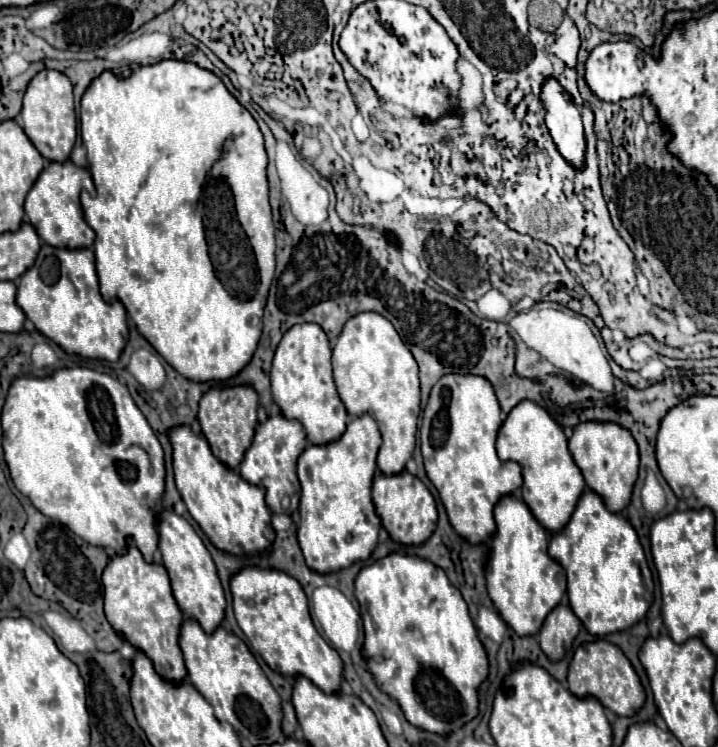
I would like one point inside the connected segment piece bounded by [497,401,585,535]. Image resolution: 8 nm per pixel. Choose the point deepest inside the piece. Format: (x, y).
(552, 483)

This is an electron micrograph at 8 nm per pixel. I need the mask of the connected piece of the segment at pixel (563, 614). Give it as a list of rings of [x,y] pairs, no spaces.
[[[559,605],[549,613],[539,633],[541,651],[547,655],[549,661],[561,661],[565,657],[565,653],[573,645],[573,639],[579,633],[579,627],[579,619],[565,605]]]

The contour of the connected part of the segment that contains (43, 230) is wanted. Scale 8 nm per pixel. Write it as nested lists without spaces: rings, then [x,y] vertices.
[[[71,161],[65,163],[49,163],[47,169],[41,171],[39,179],[31,187],[25,199],[25,215],[37,235],[49,243],[51,247],[65,247],[65,249],[89,249],[95,241],[95,231],[85,223],[79,195],[85,187],[85,179],[91,179],[87,169],[75,167]]]

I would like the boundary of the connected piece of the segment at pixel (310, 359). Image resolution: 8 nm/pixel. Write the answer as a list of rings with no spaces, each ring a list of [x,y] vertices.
[[[301,323],[283,335],[271,367],[271,391],[281,415],[297,419],[305,427],[307,441],[311,445],[337,441],[345,433],[349,415],[333,383],[331,345],[325,331],[321,331],[315,323]]]

